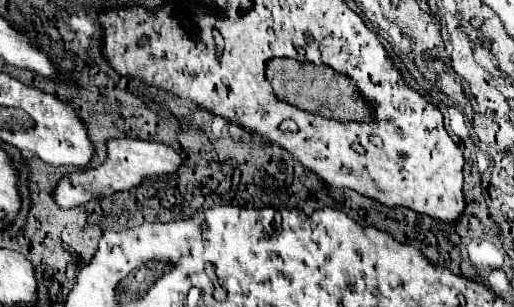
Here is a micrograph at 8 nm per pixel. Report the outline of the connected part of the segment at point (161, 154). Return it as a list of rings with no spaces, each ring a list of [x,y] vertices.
[[[132,138],[108,140],[106,142],[106,160],[98,168],[70,172],[64,178],[60,178],[52,192],[52,198],[60,208],[76,208],[76,206],[86,204],[88,200],[106,198],[114,192],[138,186],[142,182],[142,178],[146,178],[146,176],[174,174],[180,164],[182,164],[182,158],[174,152],[174,148],[160,144],[160,142],[144,142],[144,140],[132,140]]]

